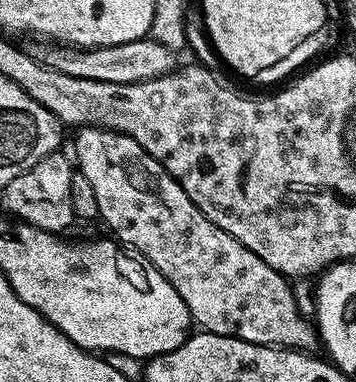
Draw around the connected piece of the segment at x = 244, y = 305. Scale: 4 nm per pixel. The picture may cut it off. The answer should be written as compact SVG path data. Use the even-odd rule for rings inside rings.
M82 127L76 135L76 166L83 177L91 181L91 189L95 189L95 198L99 200L99 216L113 230L112 238L142 255L148 263L155 265L155 269L159 269L159 273L163 273L163 277L167 277L167 281L171 281L171 285L175 285L175 293L183 297L190 320L200 330L230 335L264 347L283 347L306 353L318 346L319 336L314 324L301 316L297 299L289 288L290 280L271 269L271 265L251 253L251 249L235 241L231 233L212 223L173 180L171 173L167 173L167 169L159 165L143 145L139 145L139 141L107 127Z

